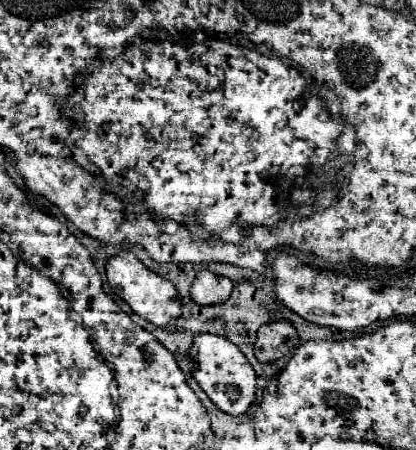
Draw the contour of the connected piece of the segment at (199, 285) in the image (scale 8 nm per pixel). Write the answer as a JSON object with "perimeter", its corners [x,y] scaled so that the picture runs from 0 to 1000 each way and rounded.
{"perimeter":[[[483,600],[459,636],[459,662],[478,680],[512,680],[512,676],[536,676],[560,644],[560,627],[522,613],[502,600]]]}

